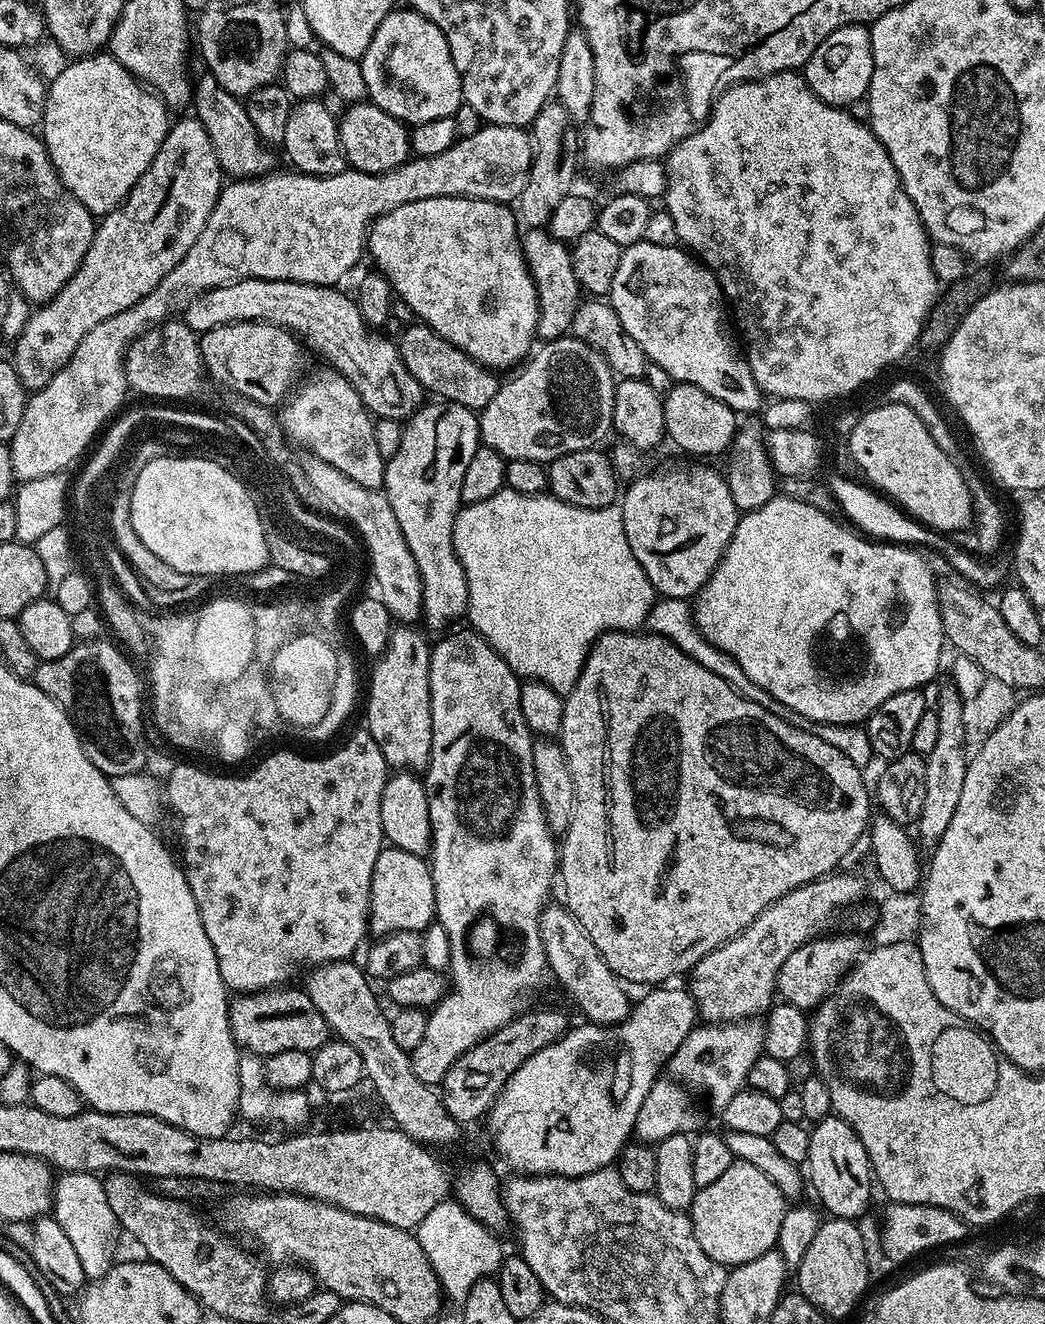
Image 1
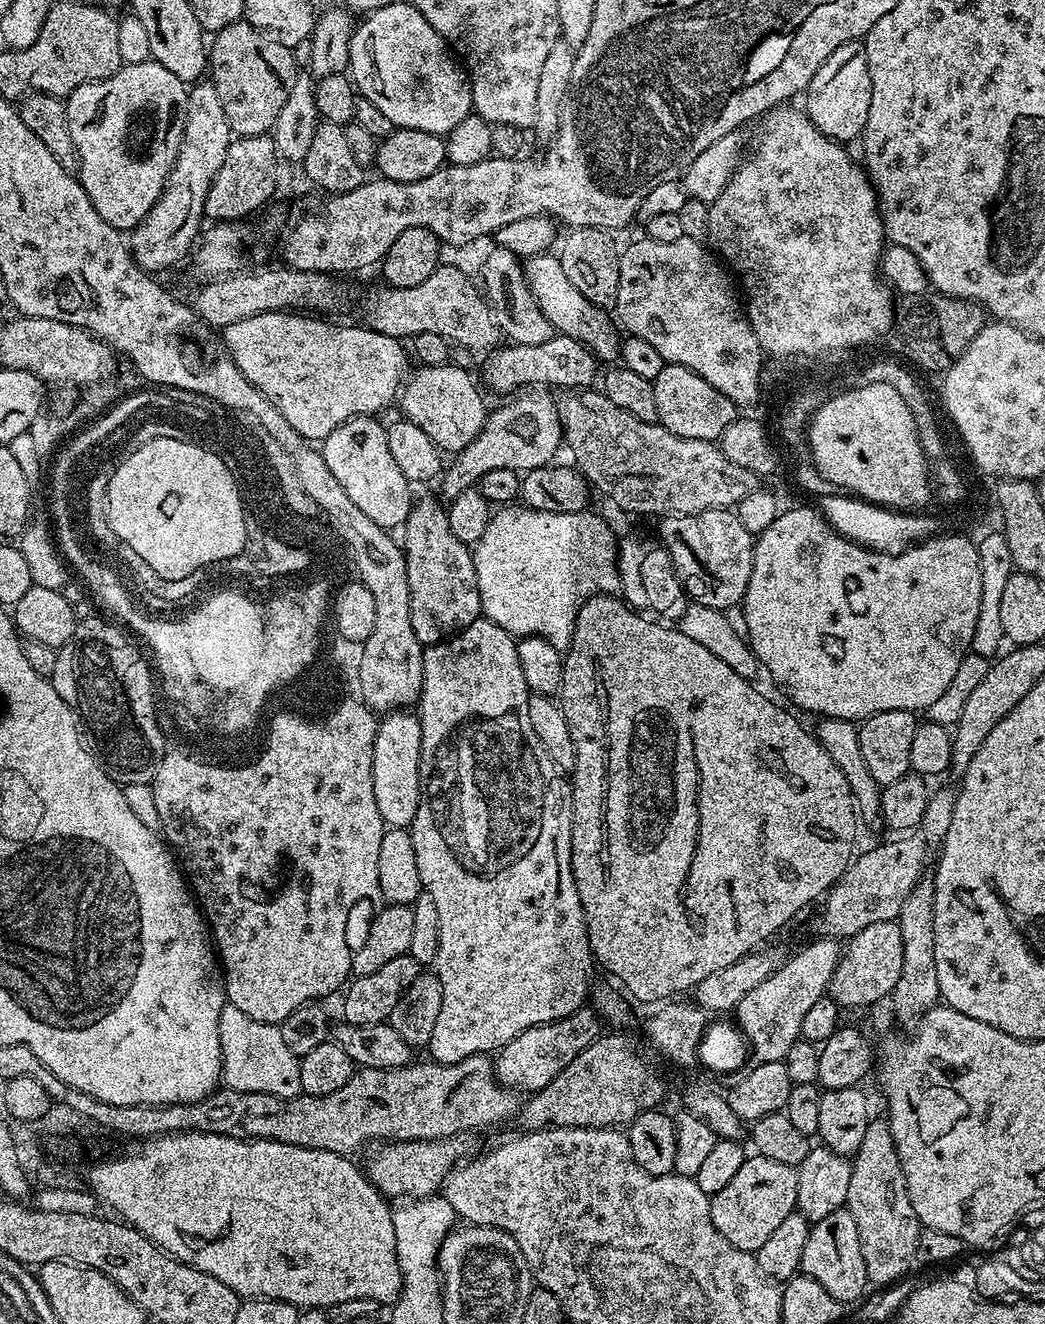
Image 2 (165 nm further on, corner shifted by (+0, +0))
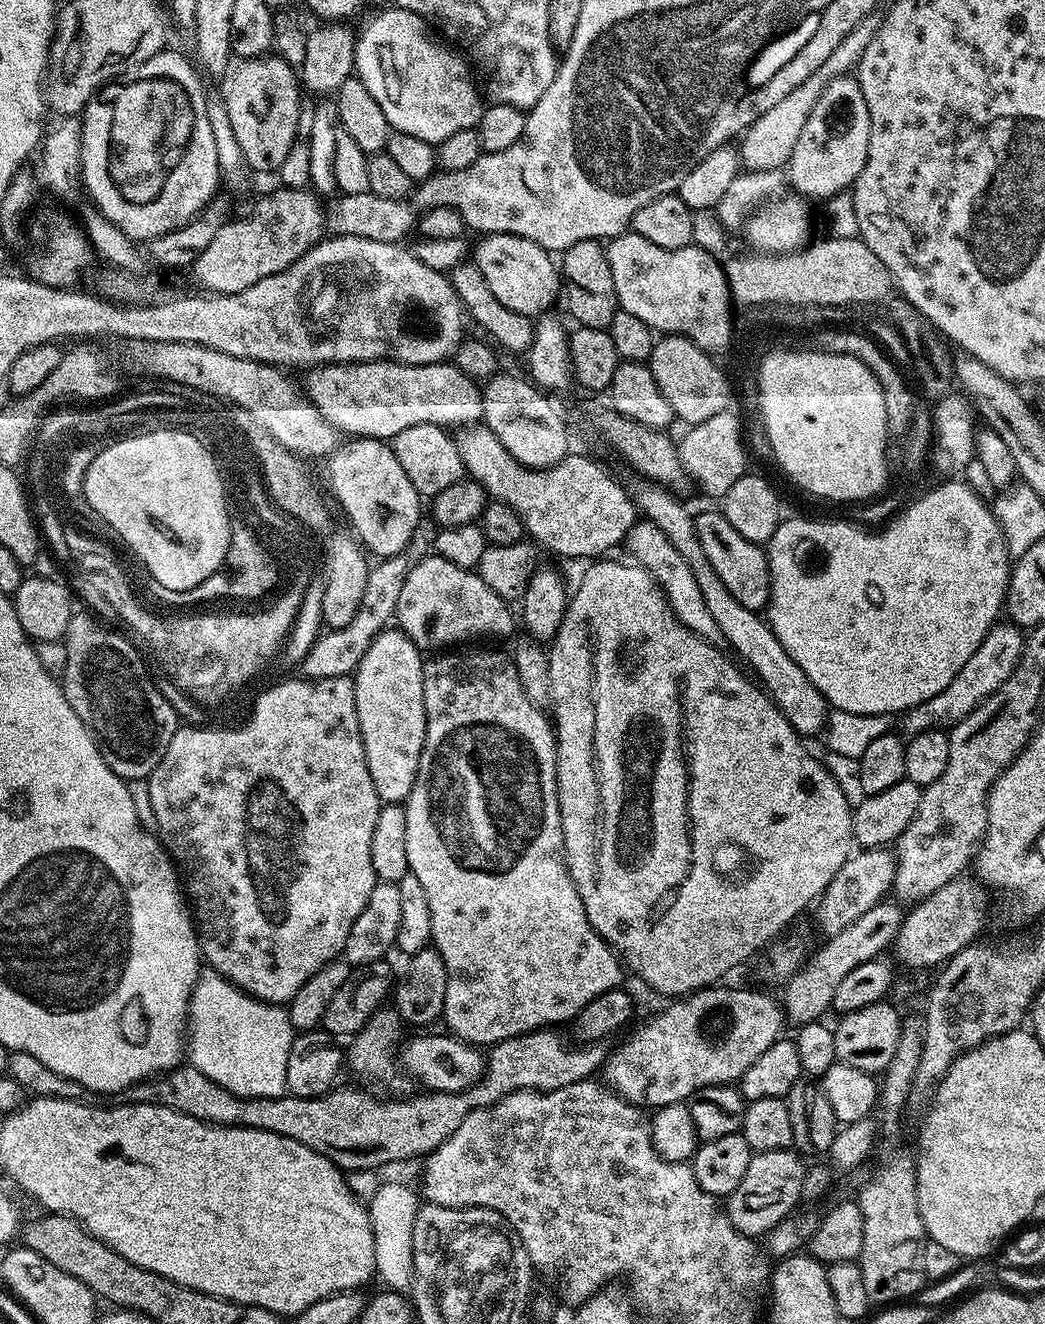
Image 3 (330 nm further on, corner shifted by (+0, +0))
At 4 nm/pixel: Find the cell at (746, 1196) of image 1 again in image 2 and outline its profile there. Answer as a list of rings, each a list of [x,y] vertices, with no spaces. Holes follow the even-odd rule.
[[[752,1154],[744,1159],[731,1182],[710,1197],[710,1218],[718,1234],[722,1234],[730,1246],[755,1254],[762,1242],[766,1242],[766,1238],[778,1230],[780,1223],[796,1211],[797,1198],[798,1178],[795,1168]]]

